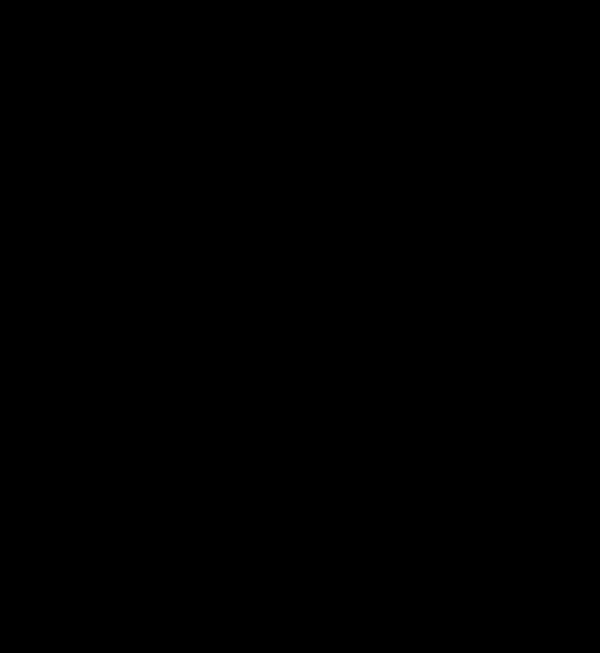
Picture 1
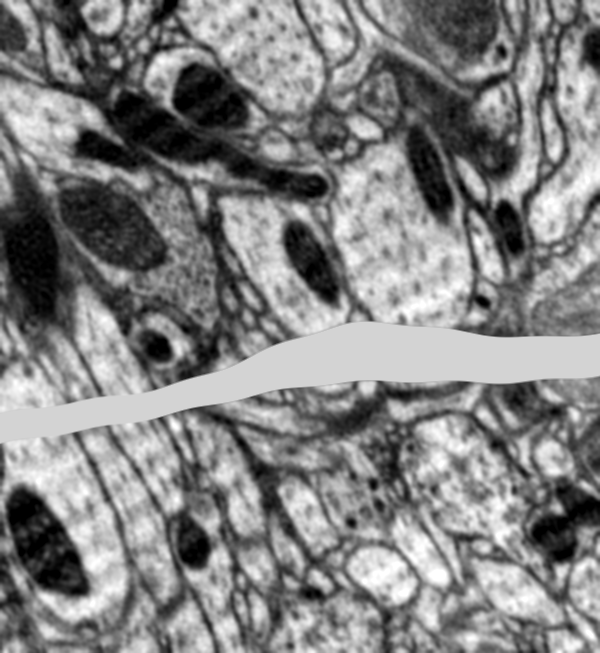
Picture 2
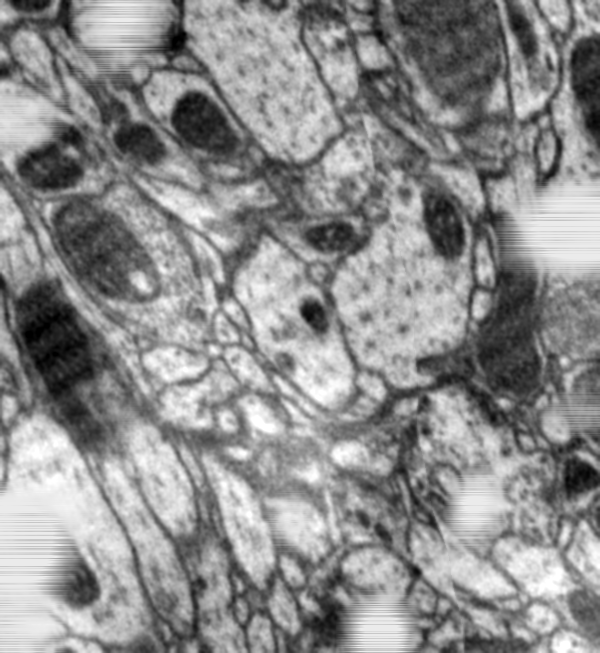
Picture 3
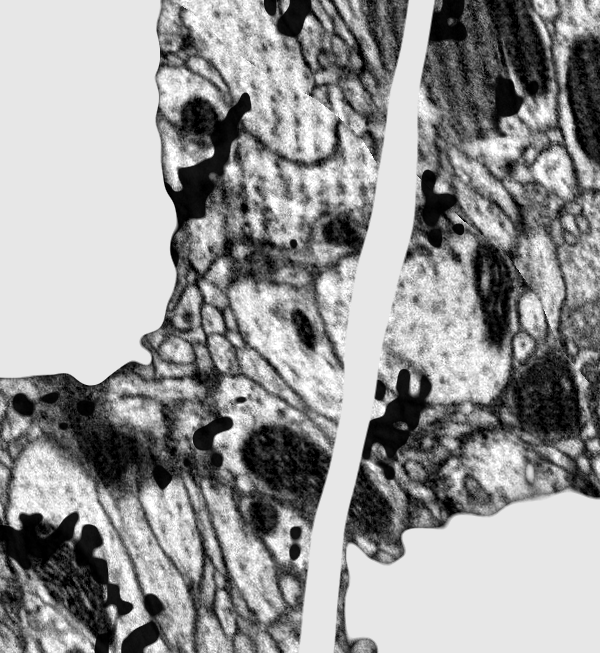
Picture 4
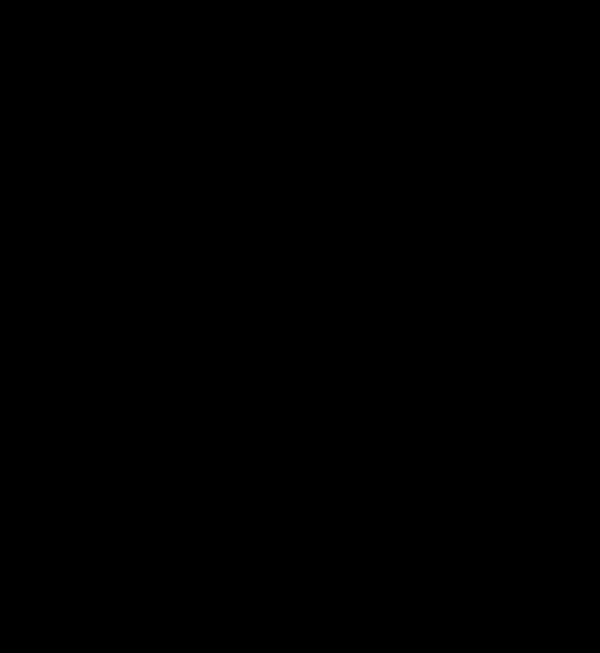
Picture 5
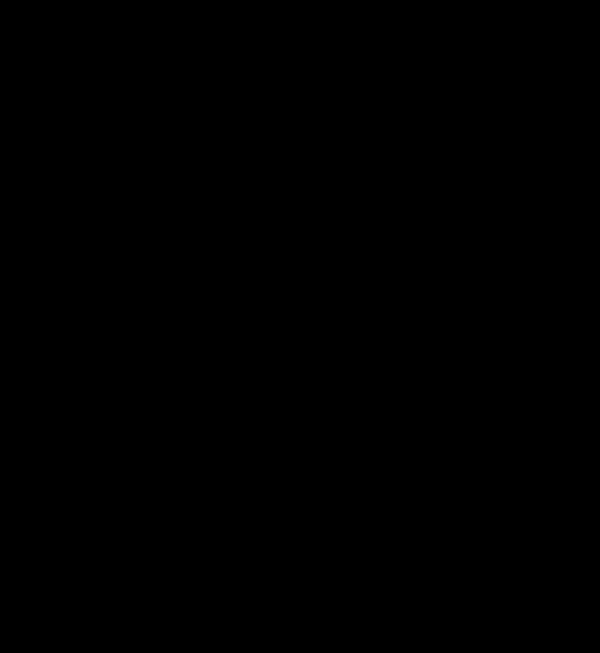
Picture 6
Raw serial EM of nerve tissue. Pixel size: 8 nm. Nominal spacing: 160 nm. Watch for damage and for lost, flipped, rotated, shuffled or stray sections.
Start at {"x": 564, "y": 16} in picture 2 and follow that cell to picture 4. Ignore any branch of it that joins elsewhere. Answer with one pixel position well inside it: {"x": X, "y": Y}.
{"x": 544, "y": 1}

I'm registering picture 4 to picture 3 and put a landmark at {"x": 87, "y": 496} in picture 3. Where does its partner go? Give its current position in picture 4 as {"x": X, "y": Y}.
{"x": 86, "y": 495}

